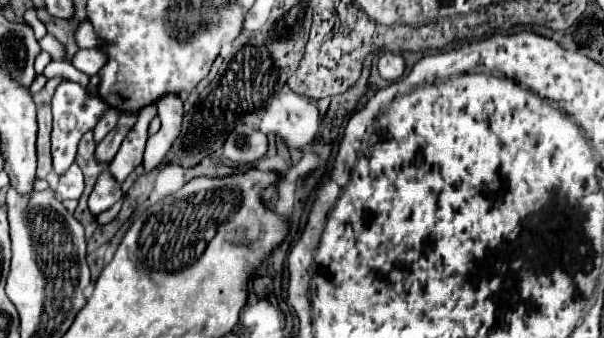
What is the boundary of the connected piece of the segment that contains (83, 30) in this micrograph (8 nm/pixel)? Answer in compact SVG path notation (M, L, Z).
M82 21L76 31L74 31L74 39L76 39L76 45L80 49L90 49L90 47L98 47L98 37L94 35L94 29L88 21Z

